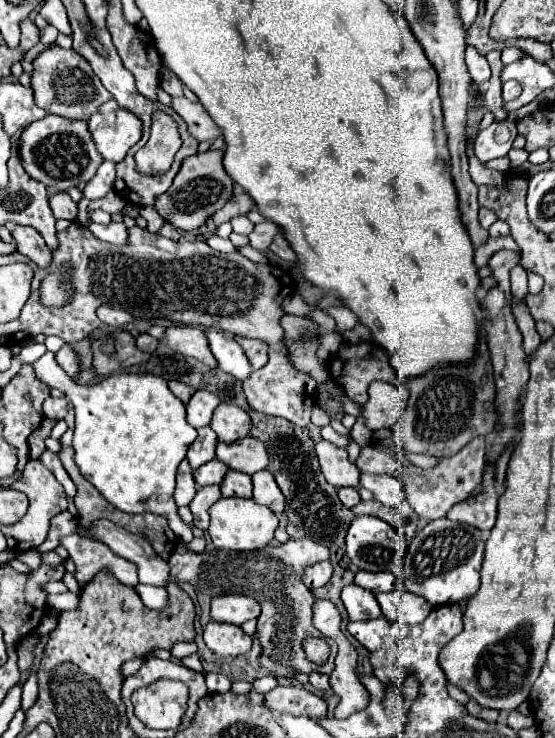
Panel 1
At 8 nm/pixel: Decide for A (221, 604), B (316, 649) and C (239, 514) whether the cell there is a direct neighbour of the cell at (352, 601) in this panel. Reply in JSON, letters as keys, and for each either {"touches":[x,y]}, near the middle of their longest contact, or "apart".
{"A":"apart","B":"apart","C":"apart"}

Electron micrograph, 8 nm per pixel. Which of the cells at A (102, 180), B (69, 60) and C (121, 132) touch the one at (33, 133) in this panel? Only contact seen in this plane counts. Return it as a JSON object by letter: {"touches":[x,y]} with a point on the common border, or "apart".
{"A":{"touches":[95,173]},"B":{"touches":[67,117]},"C":{"touches":[94,142]}}

